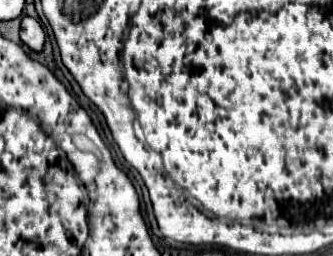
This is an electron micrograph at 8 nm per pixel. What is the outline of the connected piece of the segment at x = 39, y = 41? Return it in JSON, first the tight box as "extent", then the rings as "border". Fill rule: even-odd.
{"extent":[19,16,45,52],"border":[[[25,16],[21,20],[21,32],[19,32],[19,38],[21,42],[33,50],[33,52],[41,52],[43,50],[43,44],[45,44],[45,32],[41,28],[41,24],[31,18],[31,16]]]}

